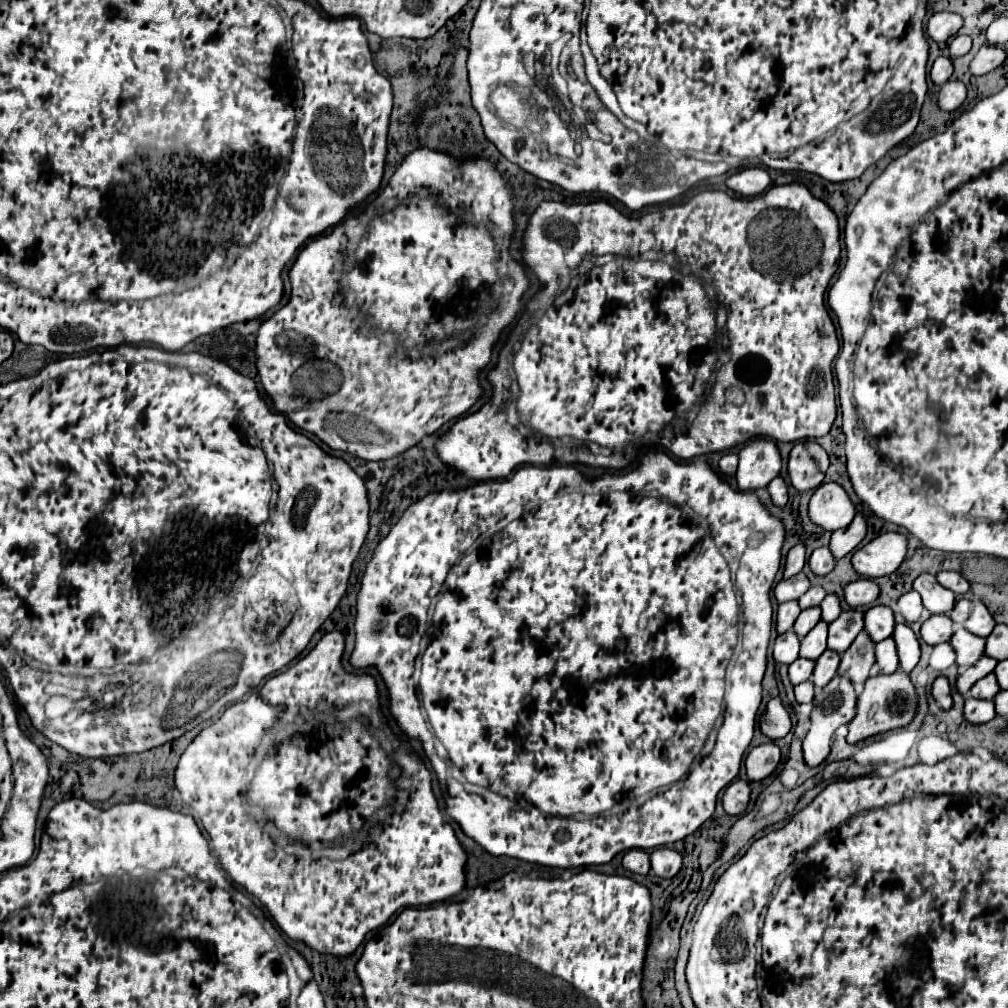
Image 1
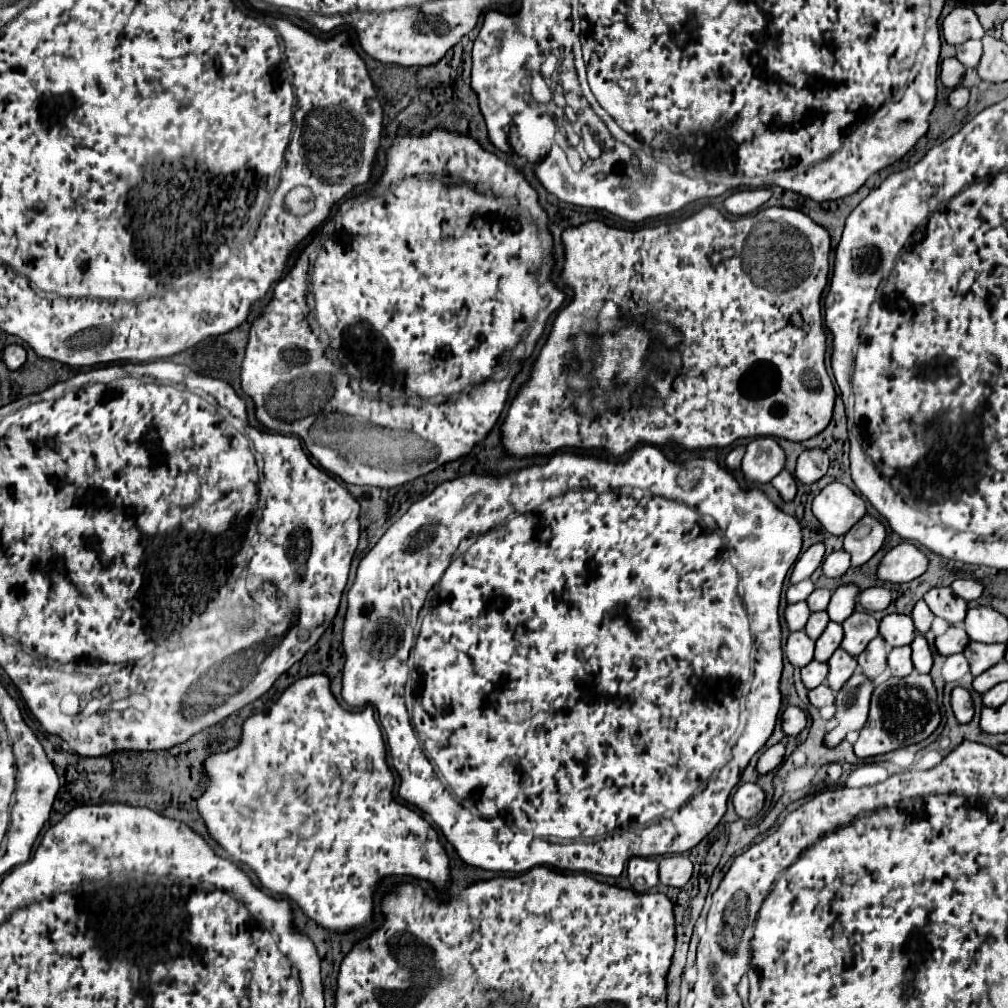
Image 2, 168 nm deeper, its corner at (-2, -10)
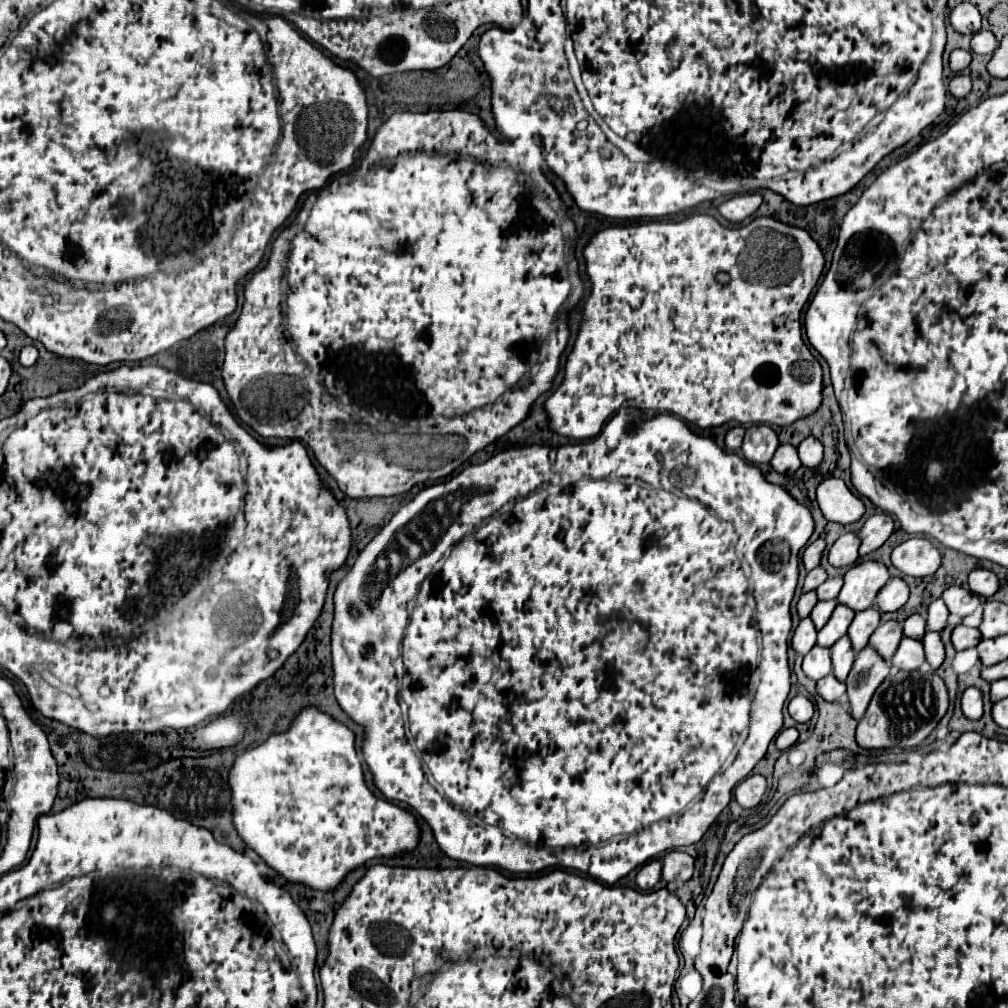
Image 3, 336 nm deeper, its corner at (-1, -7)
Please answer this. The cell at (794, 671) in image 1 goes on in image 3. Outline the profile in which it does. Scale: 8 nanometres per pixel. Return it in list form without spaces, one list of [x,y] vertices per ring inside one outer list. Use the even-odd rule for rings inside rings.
[[[820,645],[812,647],[812,651],[808,651],[806,657],[804,657],[802,669],[804,669],[804,673],[806,673],[810,679],[814,679],[814,681],[830,675],[830,673],[832,673],[830,649],[828,649],[828,647],[820,647]]]

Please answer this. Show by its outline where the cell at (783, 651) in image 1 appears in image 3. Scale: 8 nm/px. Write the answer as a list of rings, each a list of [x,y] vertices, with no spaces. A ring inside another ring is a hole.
[[[806,617],[806,619],[800,621],[800,625],[794,631],[792,647],[794,647],[794,651],[806,655],[814,645],[816,645],[816,627],[814,627],[812,619]]]

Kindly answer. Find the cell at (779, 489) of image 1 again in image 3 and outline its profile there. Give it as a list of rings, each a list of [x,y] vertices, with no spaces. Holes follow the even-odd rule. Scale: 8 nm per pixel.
[[[784,443],[776,449],[776,455],[772,457],[772,463],[770,463],[778,473],[794,473],[802,463],[798,459],[798,451],[794,445],[790,443]]]

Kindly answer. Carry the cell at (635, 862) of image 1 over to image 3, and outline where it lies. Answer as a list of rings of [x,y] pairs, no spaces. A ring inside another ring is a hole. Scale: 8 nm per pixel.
[[[652,859],[638,871],[636,883],[640,889],[652,889],[660,881],[660,875],[662,875],[662,863],[658,859]]]

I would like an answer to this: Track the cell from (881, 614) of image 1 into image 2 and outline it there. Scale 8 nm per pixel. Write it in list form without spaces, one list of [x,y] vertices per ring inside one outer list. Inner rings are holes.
[[[889,614],[879,622],[879,634],[889,646],[905,646],[915,638],[915,626],[905,614]]]

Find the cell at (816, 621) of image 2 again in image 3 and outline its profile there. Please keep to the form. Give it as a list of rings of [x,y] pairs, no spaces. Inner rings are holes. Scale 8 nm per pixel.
[[[836,599],[834,601],[818,601],[816,603],[816,607],[812,609],[810,617],[812,617],[812,621],[814,621],[814,625],[816,625],[818,631],[828,623],[828,619],[830,619],[830,615],[832,615],[832,611],[834,611],[836,605],[838,605]]]

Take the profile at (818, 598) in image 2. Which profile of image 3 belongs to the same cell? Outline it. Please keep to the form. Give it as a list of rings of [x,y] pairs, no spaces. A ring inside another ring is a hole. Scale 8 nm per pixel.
[[[838,575],[838,577],[828,577],[816,591],[818,591],[818,597],[820,599],[836,599],[838,597],[838,593],[840,593],[840,589],[842,589],[842,577]]]

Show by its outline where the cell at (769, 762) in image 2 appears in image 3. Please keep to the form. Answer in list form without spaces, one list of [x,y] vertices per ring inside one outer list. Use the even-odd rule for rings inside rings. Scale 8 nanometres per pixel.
[[[796,727],[782,729],[782,731],[780,731],[780,735],[776,737],[776,747],[778,747],[780,751],[784,751],[784,749],[792,747],[792,745],[796,743],[796,739],[798,739],[798,729],[796,729]]]

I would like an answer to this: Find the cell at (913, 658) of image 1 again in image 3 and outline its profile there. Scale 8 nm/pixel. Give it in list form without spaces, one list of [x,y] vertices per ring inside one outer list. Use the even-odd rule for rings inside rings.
[[[926,633],[926,637],[924,637],[924,651],[926,651],[926,661],[934,667],[934,669],[938,669],[942,663],[944,663],[944,657],[946,657],[946,653],[944,653],[944,643],[942,643],[942,639],[940,639],[940,633]]]

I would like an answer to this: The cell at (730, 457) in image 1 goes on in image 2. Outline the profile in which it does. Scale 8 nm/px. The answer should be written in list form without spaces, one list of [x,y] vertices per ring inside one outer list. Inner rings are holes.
[[[737,446],[737,448],[733,448],[733,450],[729,452],[729,456],[725,458],[725,464],[727,464],[727,468],[729,468],[729,470],[739,470],[743,454],[745,454],[745,446]]]

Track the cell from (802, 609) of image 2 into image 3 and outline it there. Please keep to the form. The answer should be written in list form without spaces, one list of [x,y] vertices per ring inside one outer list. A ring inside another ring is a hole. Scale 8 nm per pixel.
[[[816,591],[802,593],[802,597],[798,599],[798,615],[800,615],[802,619],[804,619],[804,617],[808,617],[816,603],[818,603],[818,595],[816,595]]]

